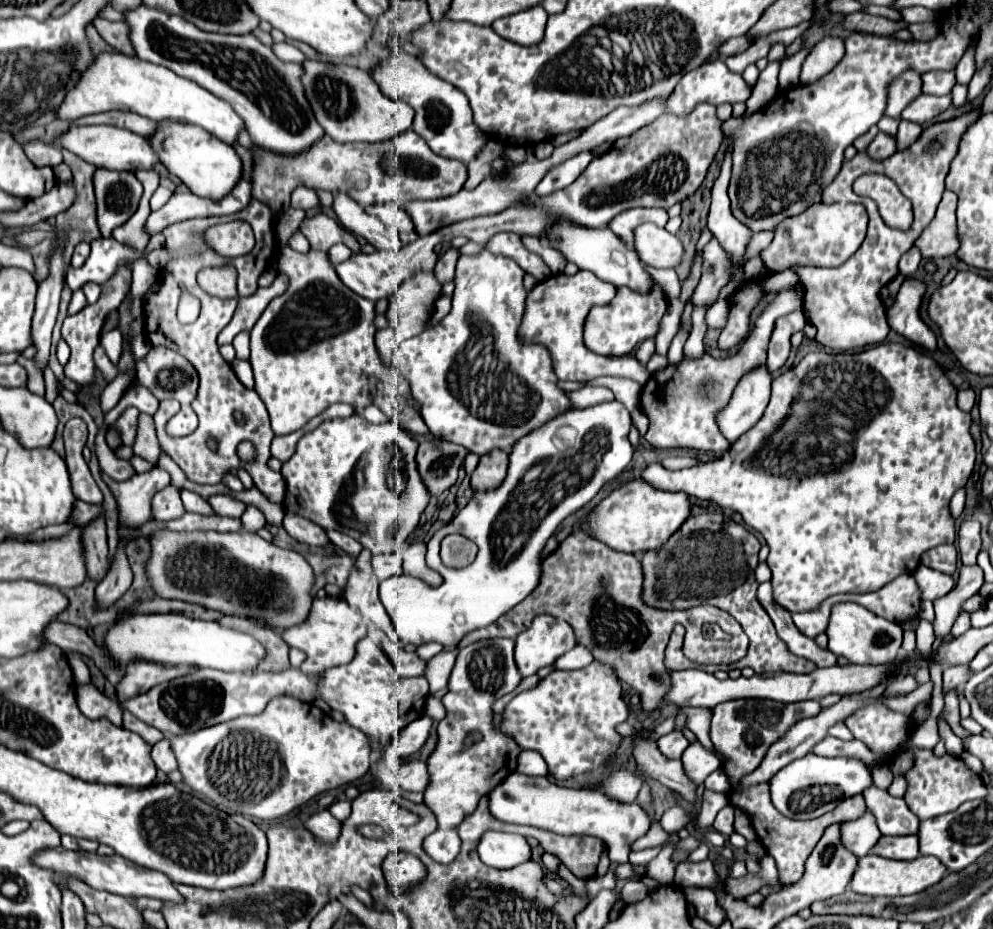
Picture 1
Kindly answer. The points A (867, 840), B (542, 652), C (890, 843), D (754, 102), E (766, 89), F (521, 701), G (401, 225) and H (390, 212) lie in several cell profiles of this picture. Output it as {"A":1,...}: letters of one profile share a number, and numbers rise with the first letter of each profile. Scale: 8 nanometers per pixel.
{"A":1,"B":2,"C":3,"D":4,"E":4,"F":5,"G":6,"H":6}

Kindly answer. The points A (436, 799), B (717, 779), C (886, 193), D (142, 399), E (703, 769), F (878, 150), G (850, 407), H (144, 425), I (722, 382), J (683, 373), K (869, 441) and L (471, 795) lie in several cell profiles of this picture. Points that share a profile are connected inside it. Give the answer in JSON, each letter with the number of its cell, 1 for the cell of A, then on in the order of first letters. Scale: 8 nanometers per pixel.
{"A":1,"B":2,"C":3,"D":4,"E":5,"F":6,"G":7,"H":8,"I":9,"J":9,"K":7,"L":1}

